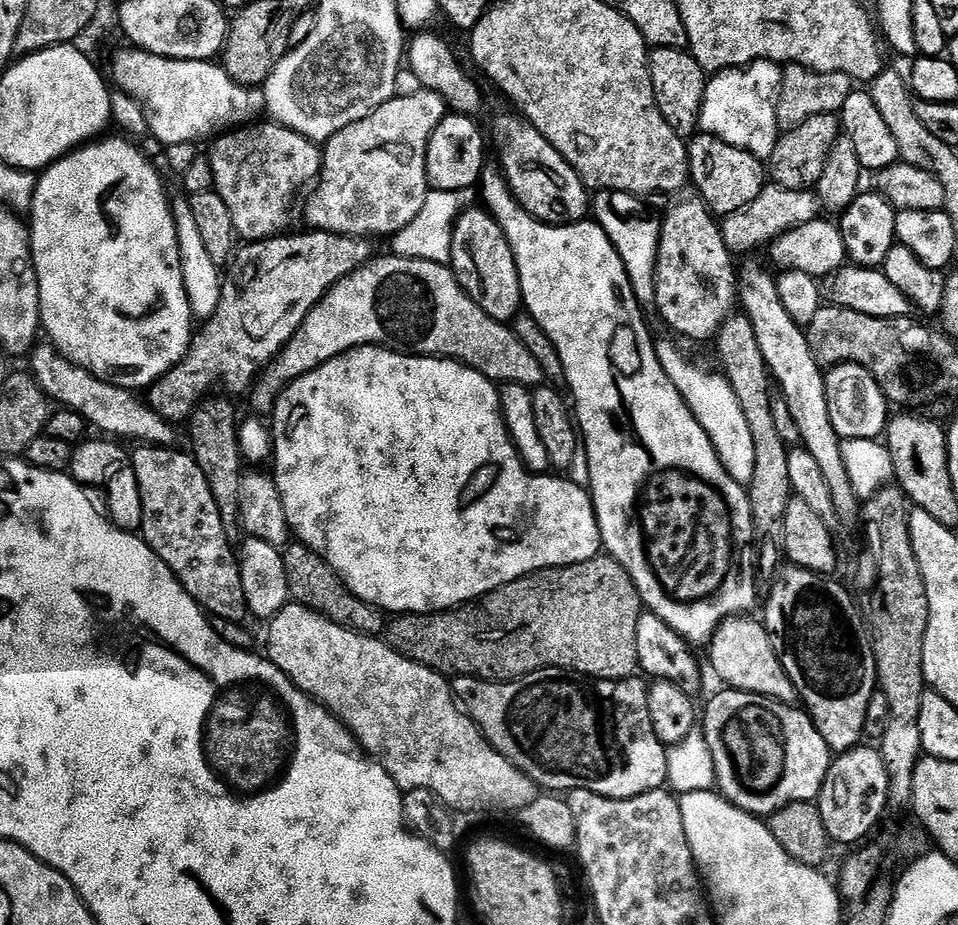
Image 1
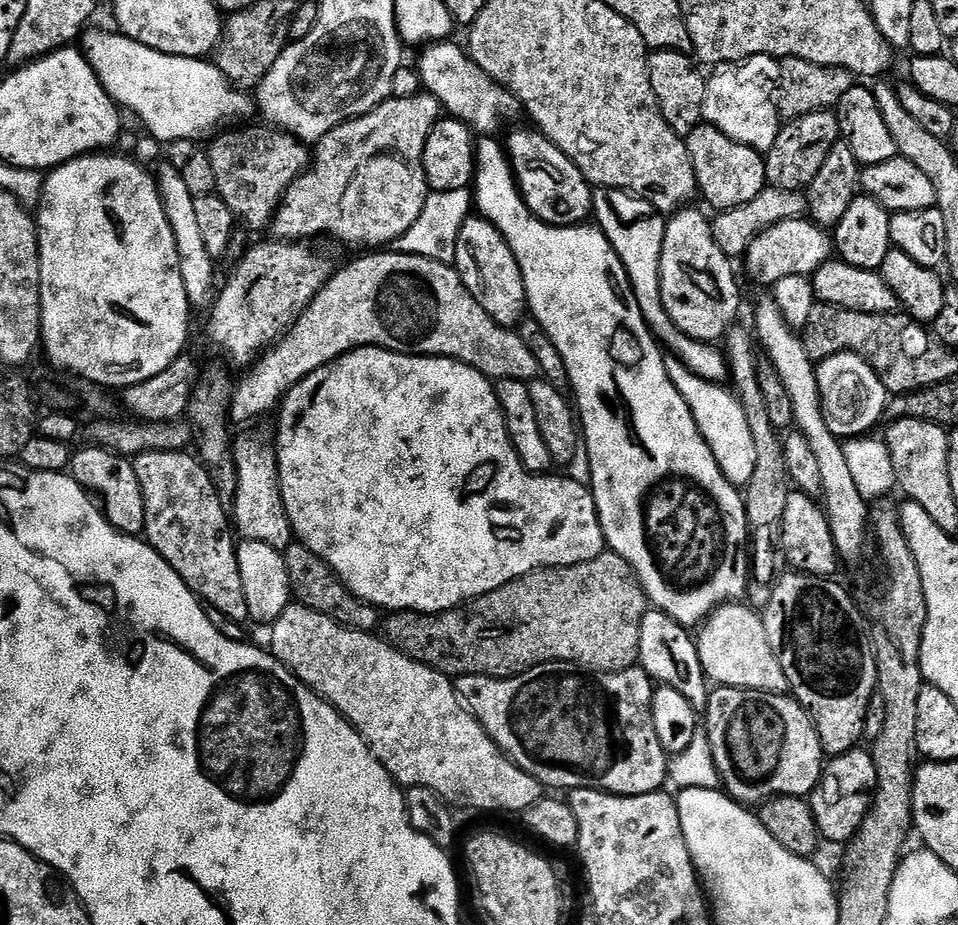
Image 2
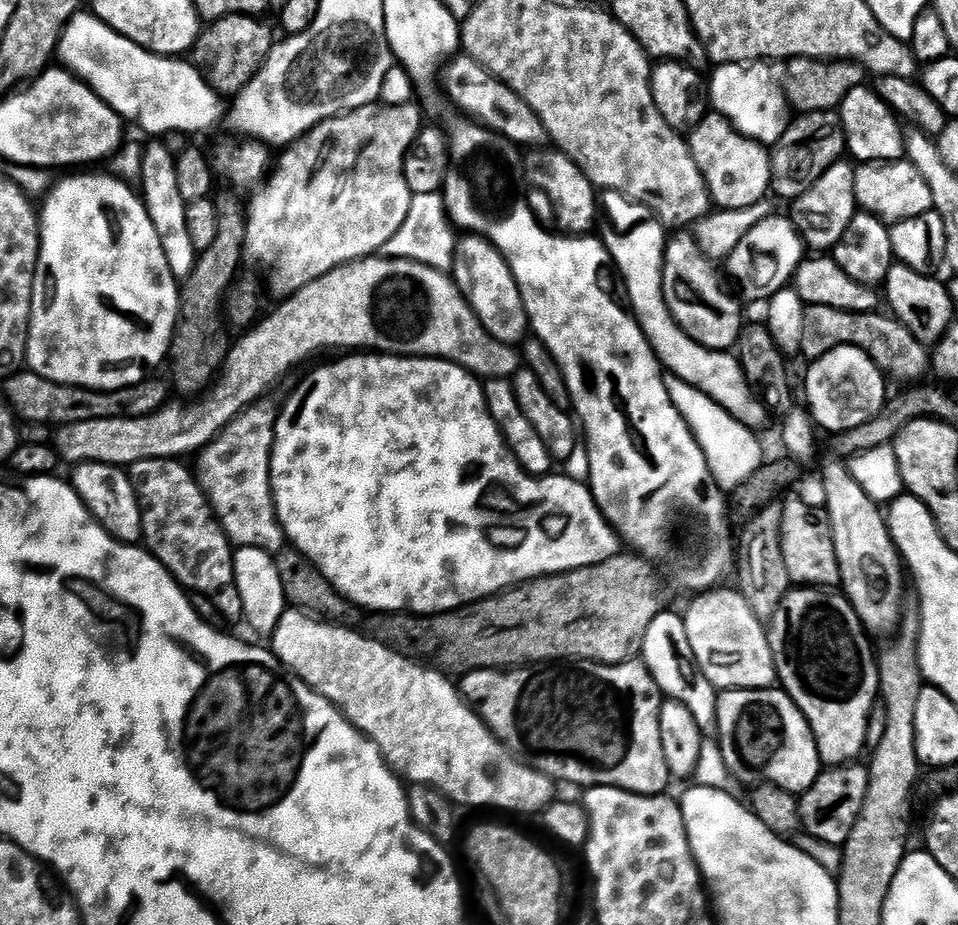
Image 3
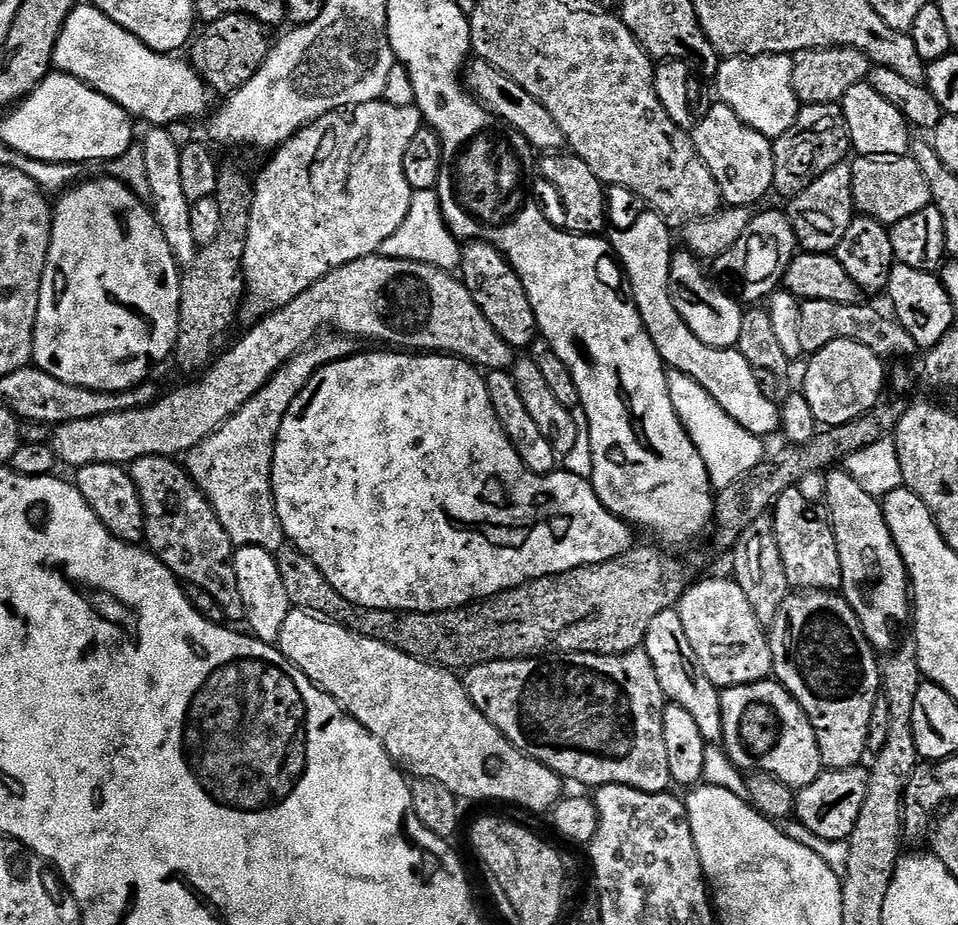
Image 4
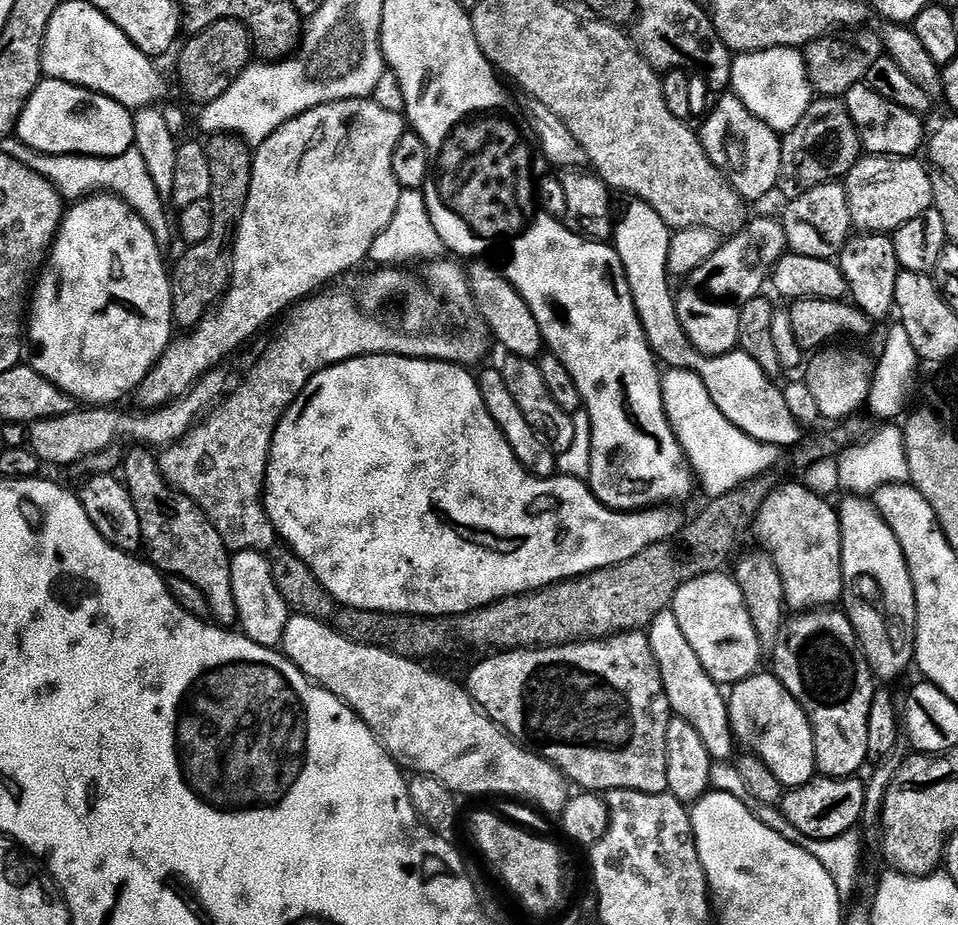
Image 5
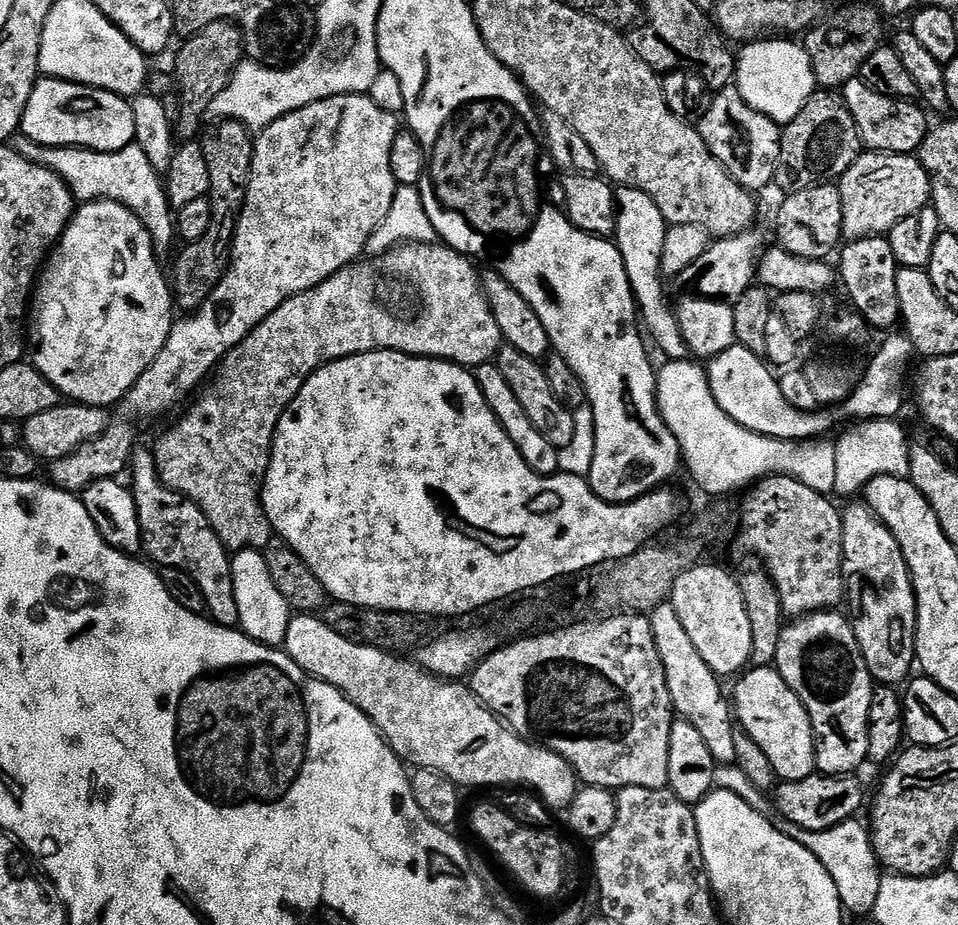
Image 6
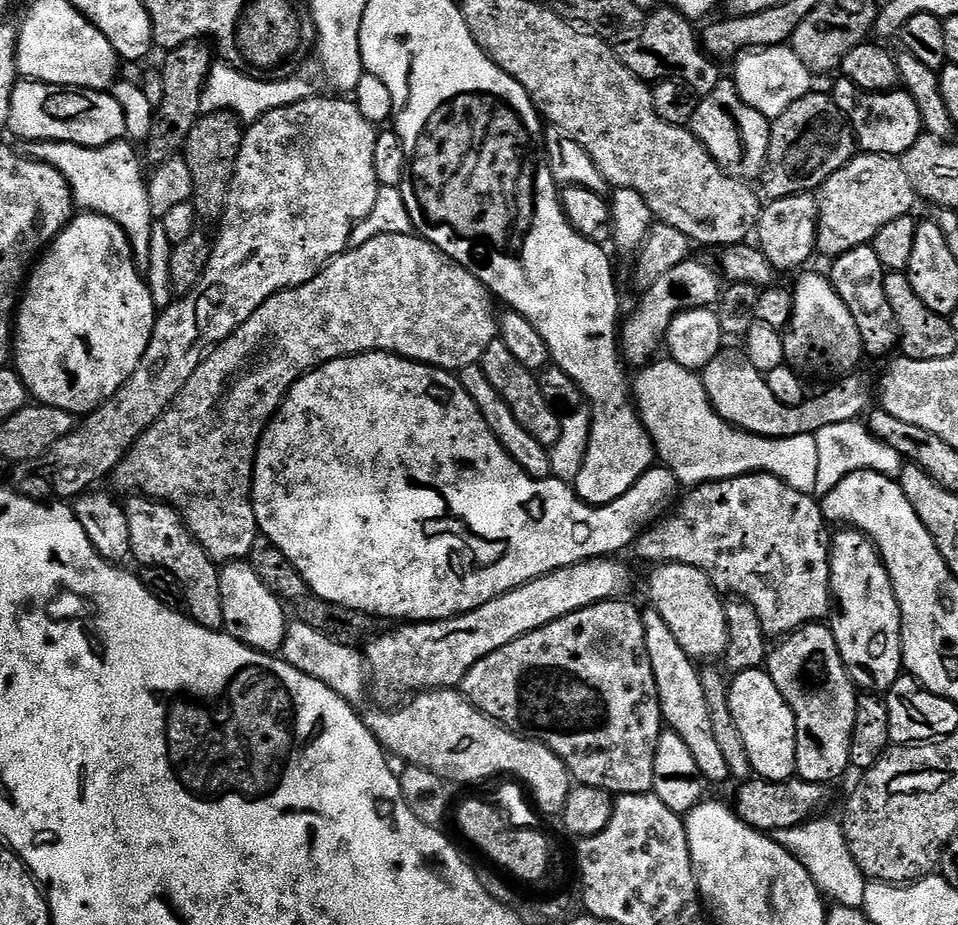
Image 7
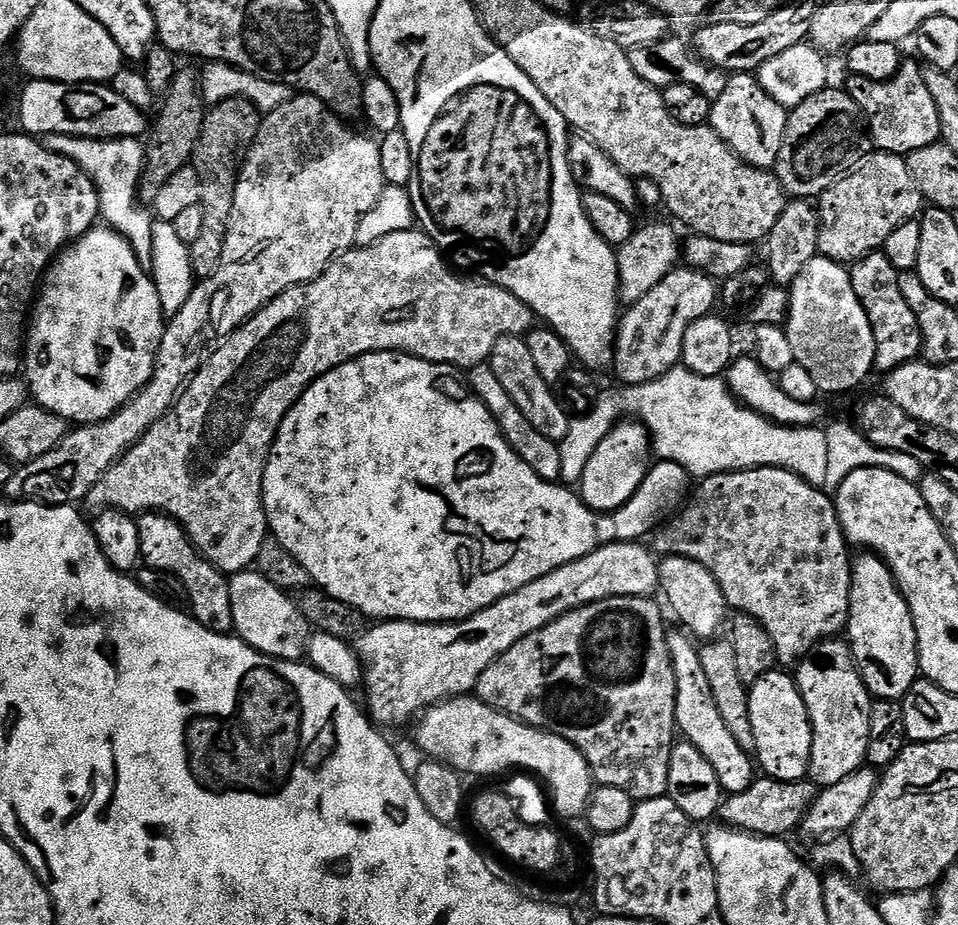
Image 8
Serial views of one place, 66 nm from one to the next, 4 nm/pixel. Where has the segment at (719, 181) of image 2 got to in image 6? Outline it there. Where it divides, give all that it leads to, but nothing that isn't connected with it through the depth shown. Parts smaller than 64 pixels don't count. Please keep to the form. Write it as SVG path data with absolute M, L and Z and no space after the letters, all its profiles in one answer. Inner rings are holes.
M734 86L719 89L712 105L703 109L698 131L710 154L743 188L759 194L768 183L775 181L780 168L781 125L775 124L742 99Z

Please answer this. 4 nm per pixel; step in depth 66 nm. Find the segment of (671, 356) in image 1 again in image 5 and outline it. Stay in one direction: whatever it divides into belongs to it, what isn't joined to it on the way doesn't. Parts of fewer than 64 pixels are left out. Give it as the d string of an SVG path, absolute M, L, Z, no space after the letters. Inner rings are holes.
M668 368L663 373L664 381L664 408L668 411L668 420L676 431L676 437L684 445L684 451L694 469L695 475L704 483L705 497L715 498L734 490L739 484L747 484L758 476L763 476L776 464L778 448L774 445L764 444L747 436L738 426L723 416L722 410L713 402L706 386L700 376L686 369Z

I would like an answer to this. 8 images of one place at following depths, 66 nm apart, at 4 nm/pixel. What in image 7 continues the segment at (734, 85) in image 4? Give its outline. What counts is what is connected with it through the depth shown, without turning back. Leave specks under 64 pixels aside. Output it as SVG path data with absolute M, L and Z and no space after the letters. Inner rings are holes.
M791 46L745 52L735 61L734 67L736 67L734 83L742 99L769 118L782 115L787 108L794 106L794 102L809 95L814 88L812 85L814 73L807 67L803 57Z

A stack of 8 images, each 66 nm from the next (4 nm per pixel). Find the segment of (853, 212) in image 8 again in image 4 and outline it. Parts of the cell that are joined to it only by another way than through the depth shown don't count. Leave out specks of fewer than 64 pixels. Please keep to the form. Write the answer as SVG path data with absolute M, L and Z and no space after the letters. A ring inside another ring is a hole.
M908 156L895 158L856 158L850 164L852 174L852 202L857 213L891 226L910 214L932 204L932 191L918 166L918 162Z

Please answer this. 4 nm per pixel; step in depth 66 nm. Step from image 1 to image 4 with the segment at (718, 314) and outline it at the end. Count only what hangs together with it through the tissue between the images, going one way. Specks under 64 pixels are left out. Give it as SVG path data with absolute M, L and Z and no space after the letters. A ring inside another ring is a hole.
M687 250L677 251L669 267L669 292L678 314L690 330L706 344L714 348L736 348L742 334L742 318L745 309L732 296L727 296L704 273L705 265Z

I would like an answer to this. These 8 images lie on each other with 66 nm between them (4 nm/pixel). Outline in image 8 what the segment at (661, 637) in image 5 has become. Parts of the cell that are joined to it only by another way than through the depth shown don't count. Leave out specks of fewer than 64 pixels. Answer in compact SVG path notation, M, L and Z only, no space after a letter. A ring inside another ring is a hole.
M688 644L684 646L676 646L672 648L672 665L675 672L675 718L679 733L683 736L687 743L694 745L706 762L710 762L710 766L714 768L714 774L718 778L721 789L725 793L741 792L752 785L754 773L752 773L752 764L754 768L754 760L749 753L742 750L742 746L738 746L738 742L734 742L734 734L730 734L730 730L726 730L726 726L722 722L722 716L718 711L718 706L714 703L714 696L711 693L710 682L707 681L706 673L703 672L702 662L699 649Z

